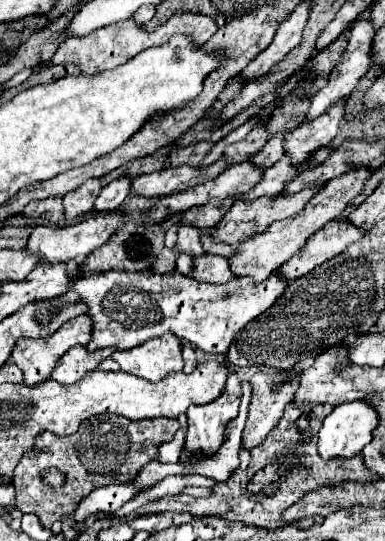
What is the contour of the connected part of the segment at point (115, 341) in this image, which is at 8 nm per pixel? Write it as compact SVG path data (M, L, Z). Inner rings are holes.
M105 271L95 277L81 277L73 287L61 295L53 305L41 303L37 317L47 323L49 313L63 303L83 301L89 305L89 315L93 319L93 339L87 345L89 351L103 347L115 347L119 351L139 347L141 343L155 339L167 331L175 333L179 339L207 353L227 353L233 337L247 323L257 319L263 311L275 305L275 299L287 289L287 279L277 271L271 273L263 283L255 283L247 277L237 277L223 285L195 283L195 279L181 273L129 273L129 271Z

